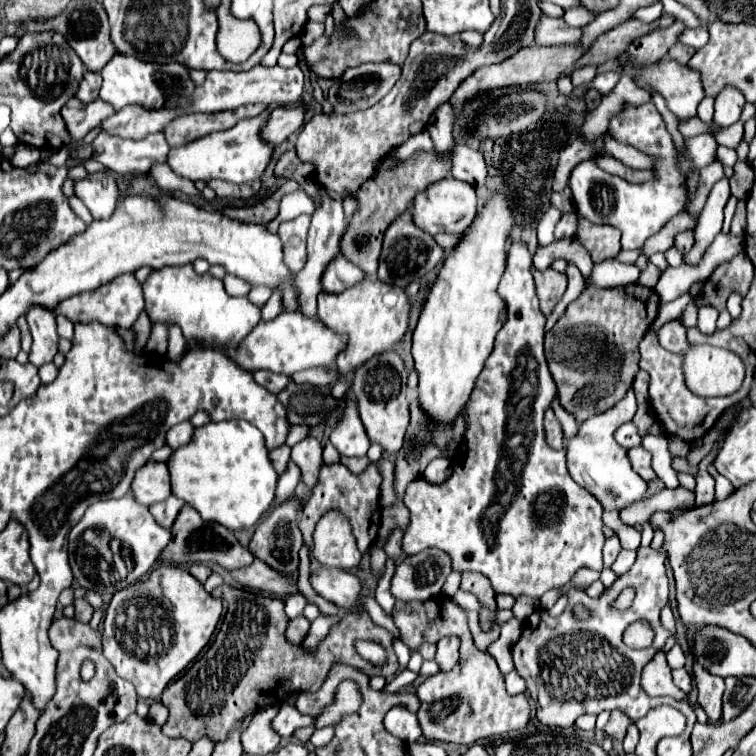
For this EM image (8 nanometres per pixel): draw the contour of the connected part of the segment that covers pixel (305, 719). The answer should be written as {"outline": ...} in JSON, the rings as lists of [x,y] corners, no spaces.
{"outline":[[[288,703],[280,705],[280,713],[272,721],[272,727],[280,733],[280,737],[292,737],[294,729],[306,727],[306,725],[312,725],[312,717],[298,713],[296,707],[288,705]]]}

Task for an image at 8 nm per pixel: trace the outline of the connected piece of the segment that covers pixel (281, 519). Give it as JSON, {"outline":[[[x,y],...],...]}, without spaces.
{"outline":[[[290,499],[286,501],[284,505],[272,509],[258,525],[256,525],[256,531],[250,539],[250,553],[268,563],[268,567],[272,567],[274,571],[280,571],[284,577],[290,577],[298,571],[298,551],[302,547],[302,533],[298,529],[298,501],[296,499]]]}

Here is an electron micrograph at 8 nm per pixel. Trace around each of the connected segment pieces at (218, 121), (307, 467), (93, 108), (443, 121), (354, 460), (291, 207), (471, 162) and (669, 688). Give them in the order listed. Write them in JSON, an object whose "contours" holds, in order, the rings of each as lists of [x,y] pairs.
{"contours":[[[[256,103],[256,105],[244,105],[236,111],[220,111],[216,115],[180,115],[164,127],[164,135],[170,147],[182,147],[184,143],[190,143],[192,139],[200,139],[212,131],[226,131],[234,127],[244,117],[256,117],[260,111],[266,111],[268,105]]],[[[306,437],[292,447],[292,461],[300,467],[304,483],[312,489],[322,467],[322,445],[314,437]]],[[[72,97],[60,109],[60,115],[64,117],[64,123],[68,127],[68,133],[72,135],[72,141],[84,139],[88,131],[92,131],[94,127],[98,127],[112,113],[114,113],[114,109],[100,98],[88,103],[88,105],[84,105],[84,103],[80,103],[78,99]]],[[[442,103],[442,107],[436,109],[436,115],[432,117],[432,123],[428,123],[426,129],[430,131],[436,153],[446,154],[453,150],[454,123],[452,123],[452,107],[448,107],[448,103]]],[[[344,457],[340,458],[340,462],[344,465],[348,465],[352,471],[362,471],[366,465],[370,465],[370,459],[368,457]]],[[[304,191],[288,193],[288,195],[282,197],[282,201],[280,201],[280,213],[278,213],[278,217],[276,217],[274,221],[268,223],[268,229],[270,229],[272,233],[276,233],[276,231],[278,231],[278,225],[280,225],[282,221],[294,219],[294,217],[298,217],[298,215],[302,215],[302,213],[312,215],[314,209],[316,209],[316,201],[314,201],[308,193],[304,193]]],[[[458,145],[452,155],[452,175],[472,185],[484,185],[486,161],[482,153],[476,149],[470,149],[468,145]]],[[[656,653],[652,657],[652,661],[642,669],[642,687],[648,695],[652,697],[672,697],[676,701],[684,701],[686,693],[680,691],[670,675],[670,667],[666,663],[666,655],[664,653]]]]}

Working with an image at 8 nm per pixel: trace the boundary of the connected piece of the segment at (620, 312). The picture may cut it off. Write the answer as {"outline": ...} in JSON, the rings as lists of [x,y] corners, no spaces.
{"outline":[[[624,285],[612,289],[586,287],[580,293],[580,297],[568,305],[566,315],[550,331],[546,331],[546,339],[544,339],[546,361],[558,387],[558,401],[578,423],[590,419],[592,415],[608,411],[632,387],[640,361],[638,343],[648,331],[648,327],[652,325],[652,321],[656,319],[658,307],[660,307],[660,299],[656,291],[642,285]]]}

